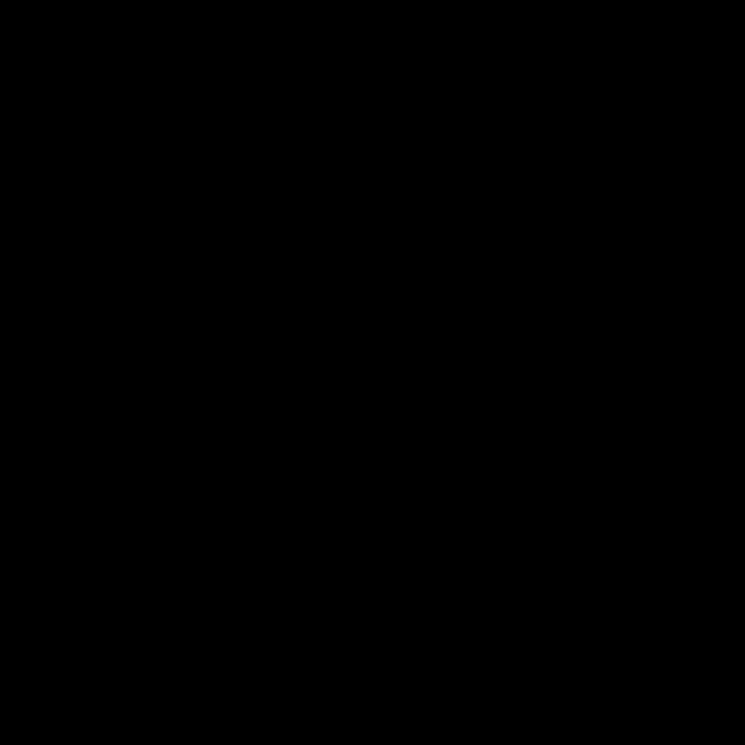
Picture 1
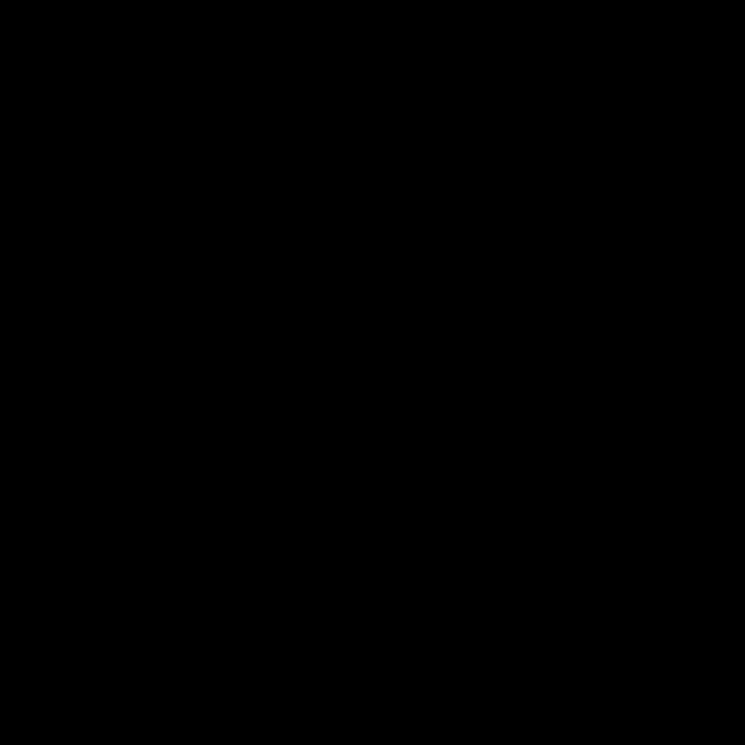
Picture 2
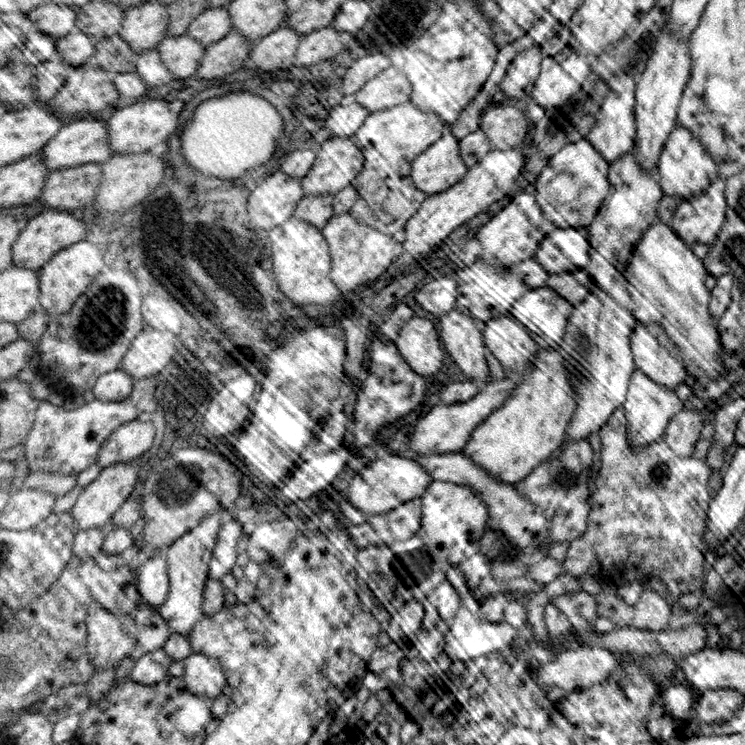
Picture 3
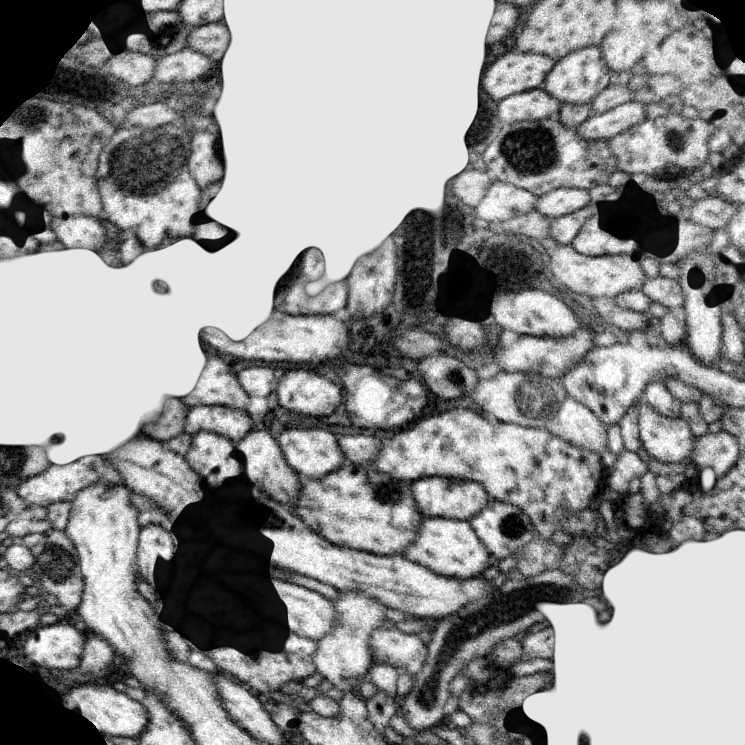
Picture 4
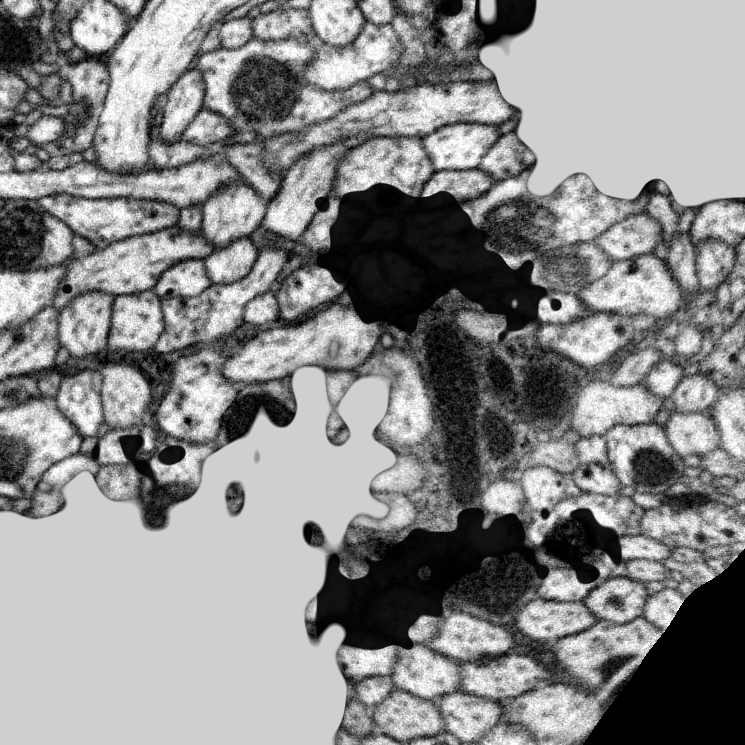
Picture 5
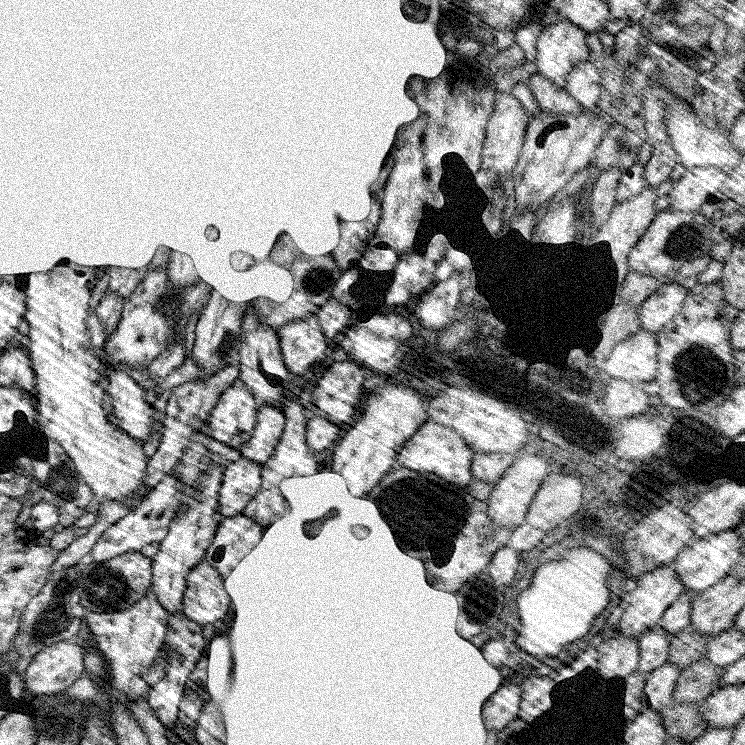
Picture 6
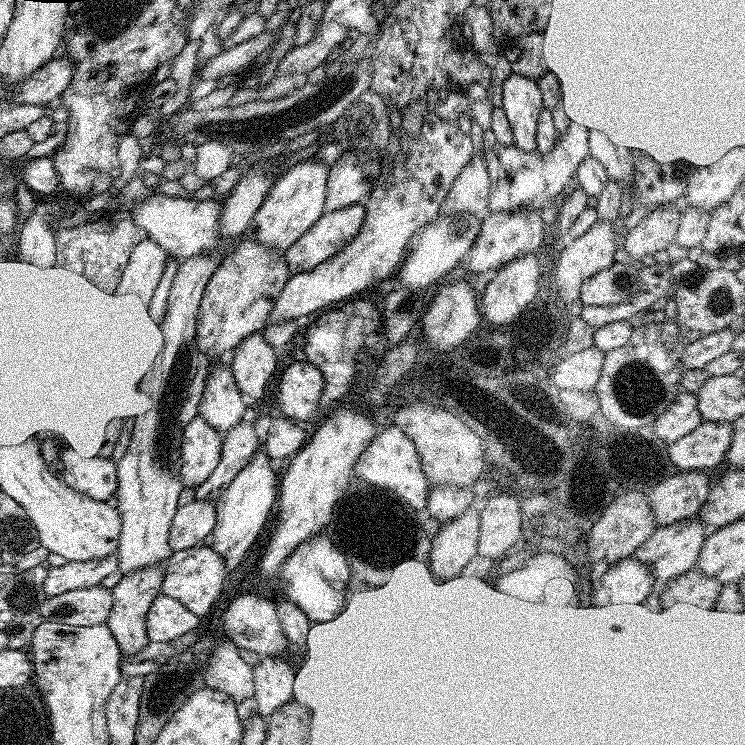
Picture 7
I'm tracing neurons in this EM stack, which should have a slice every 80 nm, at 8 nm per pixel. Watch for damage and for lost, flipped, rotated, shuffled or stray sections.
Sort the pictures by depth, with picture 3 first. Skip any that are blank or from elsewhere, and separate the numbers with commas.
3, 7, 4, 6, 5

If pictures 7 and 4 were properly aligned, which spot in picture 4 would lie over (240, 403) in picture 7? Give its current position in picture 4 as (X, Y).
(265, 438)

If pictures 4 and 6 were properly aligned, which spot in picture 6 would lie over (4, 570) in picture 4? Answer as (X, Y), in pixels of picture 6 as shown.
(23, 517)

